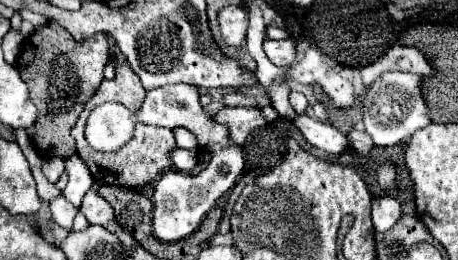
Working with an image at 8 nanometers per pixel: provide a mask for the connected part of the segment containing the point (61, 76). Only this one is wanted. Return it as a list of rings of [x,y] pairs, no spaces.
[[[48,22],[42,30],[36,30],[24,38],[16,66],[22,78],[28,82],[30,98],[38,108],[38,118],[34,126],[26,128],[26,132],[42,156],[66,160],[68,156],[76,154],[70,128],[76,124],[84,104],[94,96],[104,80],[102,70],[110,60],[108,50],[110,46],[104,32],[94,34],[94,38],[88,38],[86,42],[76,42],[56,22]]]

